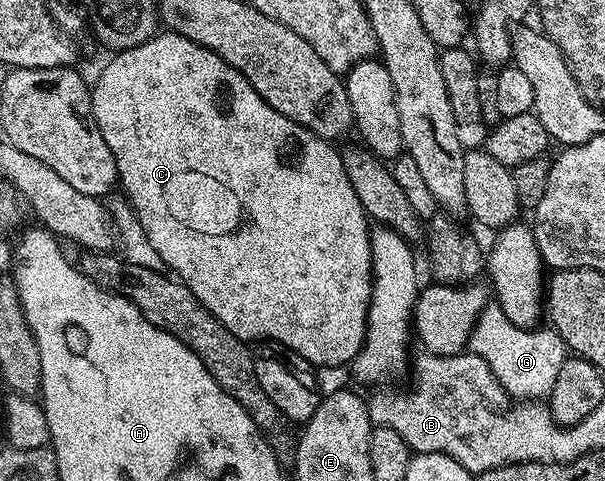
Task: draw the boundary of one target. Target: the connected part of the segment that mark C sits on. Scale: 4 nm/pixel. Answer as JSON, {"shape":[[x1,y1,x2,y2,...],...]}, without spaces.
{"shape":[[173,31,159,32,136,47,115,52,107,60,100,79,93,82,90,91,90,111,94,114,94,121,98,125,100,135,104,135,104,143,108,143,108,147,114,156,114,162,118,168,120,189,123,189,121,192,124,194,130,208,134,210,134,215,138,218,140,227,144,227,144,235,148,235,148,243,152,243,153,249,156,250,156,255,160,255,163,266,177,280,181,281,183,285,187,285,190,288,192,295,196,295,196,299,200,299,202,306,215,319,220,323,224,323,224,327,228,327,228,331,232,331,232,335,236,335,241,341,283,345,285,349,290,349,296,355,304,358,312,367,319,367,321,365,349,366,351,364,365,341,366,316,370,310,370,286,372,284,372,274,370,271,370,230,372,225,366,216,366,212,362,209,360,199,356,199,356,191,352,191,352,183,348,179,348,171,344,171,341,152,331,142,325,141,322,137,317,137,312,129,305,129,299,125,292,124,280,111,268,107,268,103,264,103,264,99,260,99,260,95,252,87,252,83,248,83,248,79,244,79,244,75,240,75,240,71,236,71,236,67,229,65,219,53,205,49,203,45,197,45,192,39,188,39,184,35]]}

